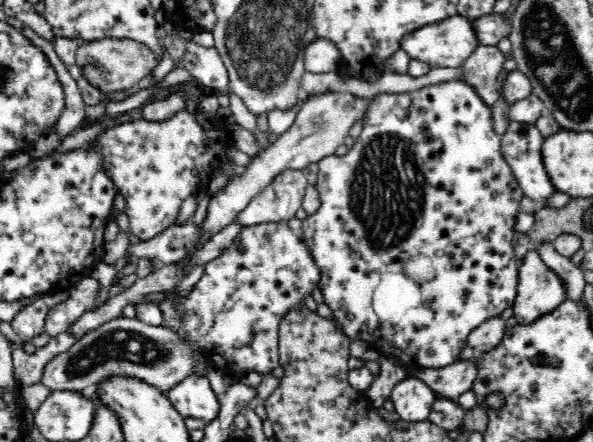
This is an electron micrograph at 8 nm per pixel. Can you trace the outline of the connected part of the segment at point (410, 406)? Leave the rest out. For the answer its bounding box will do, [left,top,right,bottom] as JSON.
[390,375,437,423]

